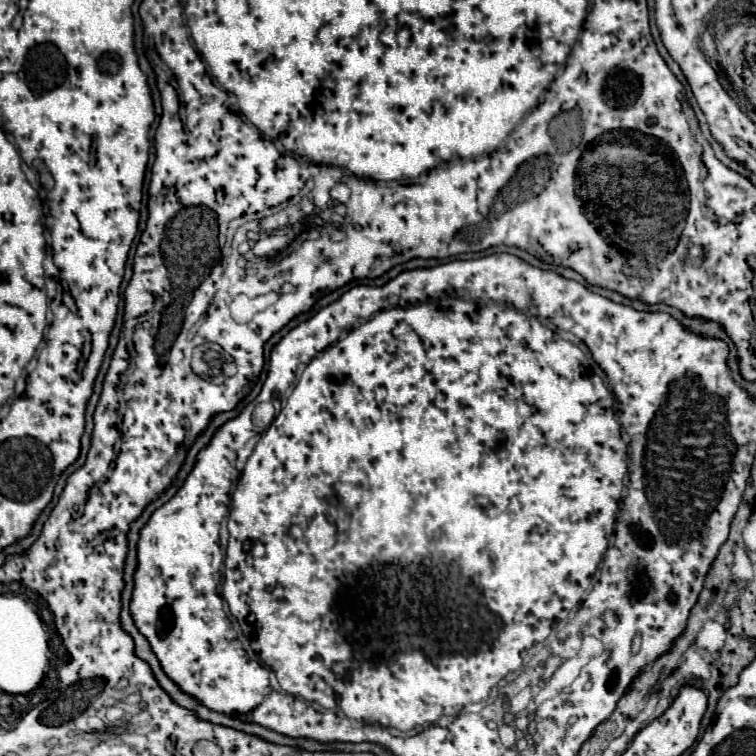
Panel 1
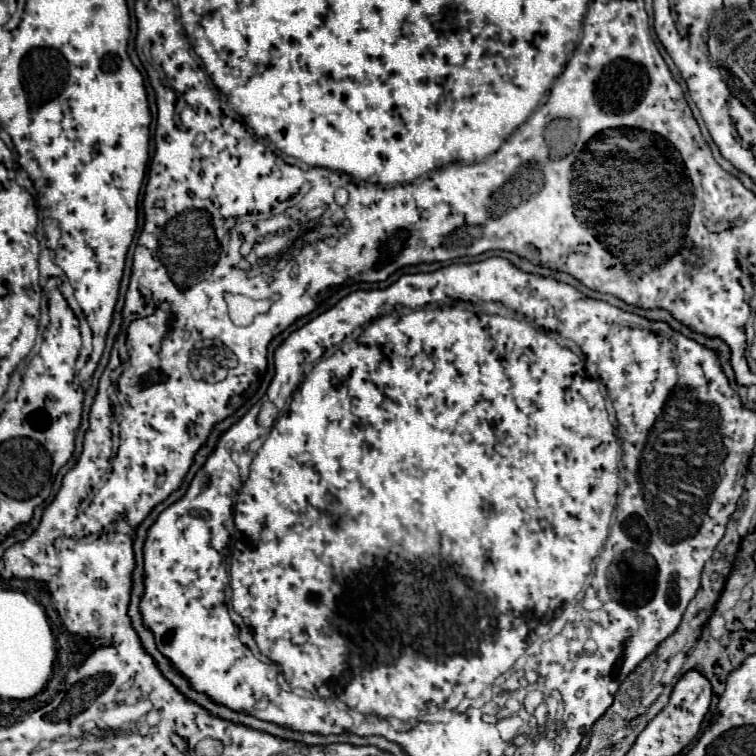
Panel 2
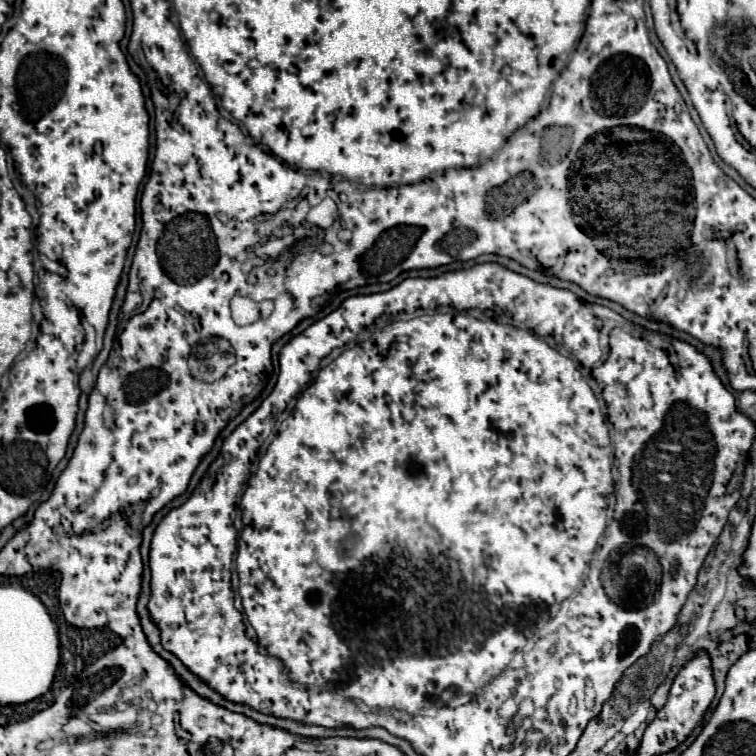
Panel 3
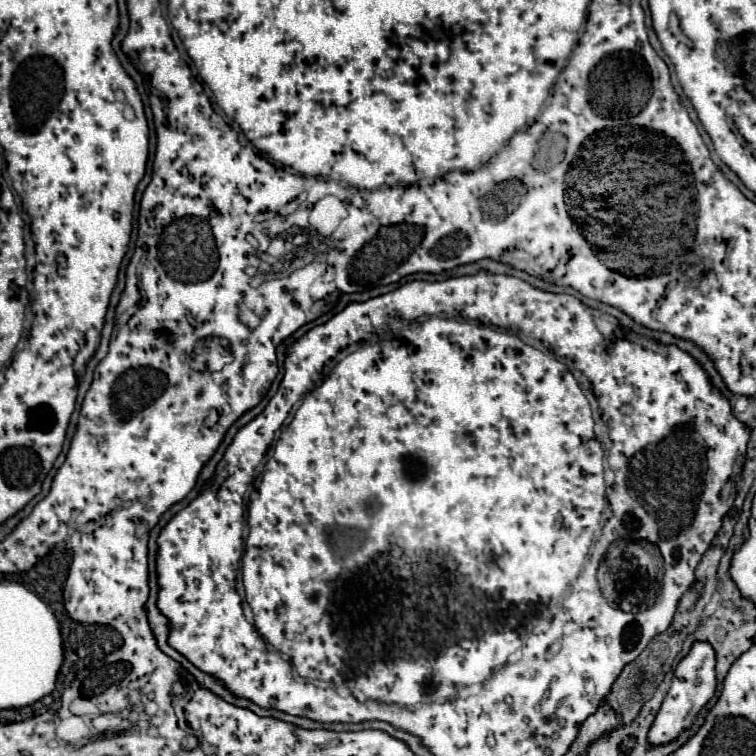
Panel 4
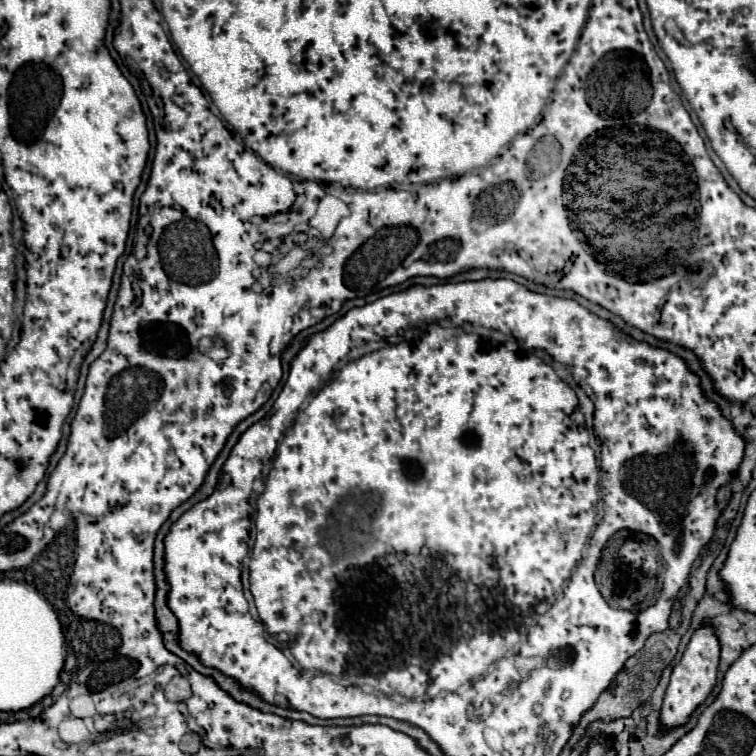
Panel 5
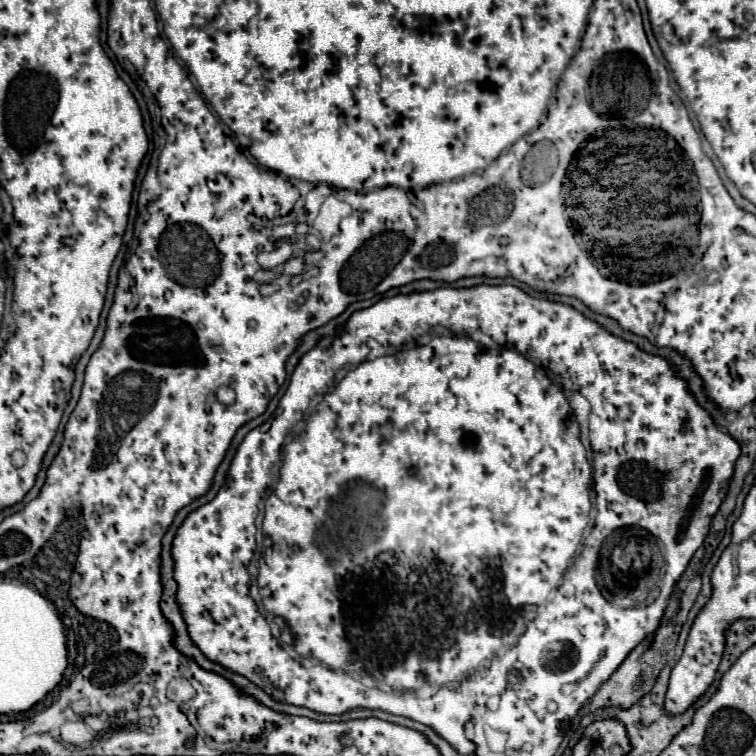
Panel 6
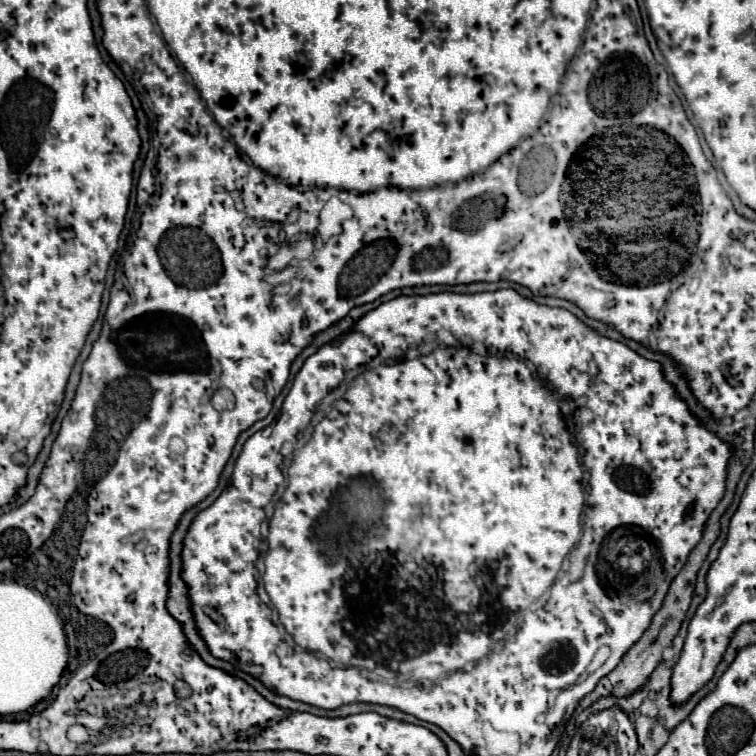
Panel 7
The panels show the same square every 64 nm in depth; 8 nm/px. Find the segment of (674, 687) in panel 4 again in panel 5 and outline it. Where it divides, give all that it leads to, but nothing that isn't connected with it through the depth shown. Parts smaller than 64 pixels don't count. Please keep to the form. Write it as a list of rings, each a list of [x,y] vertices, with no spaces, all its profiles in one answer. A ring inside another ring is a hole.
[[[706,626],[696,630],[690,644],[686,646],[686,652],[684,652],[682,660],[672,670],[670,684],[668,684],[664,704],[662,704],[662,710],[660,710],[660,728],[662,728],[662,732],[668,732],[676,726],[686,724],[690,720],[692,712],[710,696],[710,692],[716,684],[718,656],[720,656],[720,648],[718,648],[718,640],[716,640],[714,632],[710,632],[710,628],[706,628]]]

